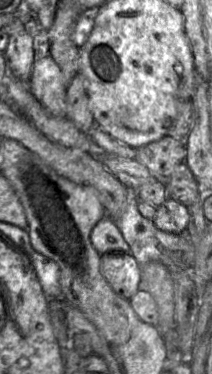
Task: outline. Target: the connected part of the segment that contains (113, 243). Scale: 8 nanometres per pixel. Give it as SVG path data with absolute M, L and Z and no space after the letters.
M108 216L103 217L92 229L90 241L100 254L130 253L130 248L123 238L114 220Z

